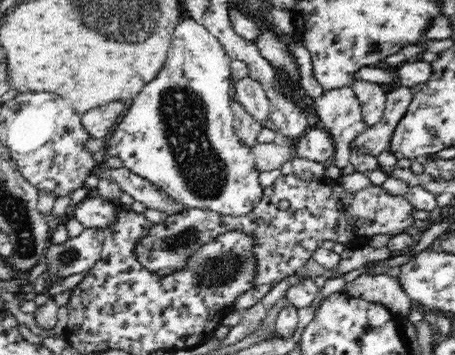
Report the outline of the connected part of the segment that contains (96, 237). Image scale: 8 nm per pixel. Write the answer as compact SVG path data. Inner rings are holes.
M86 229L61 245L50 244L45 255L47 275L75 275L88 272L101 260L104 231Z

